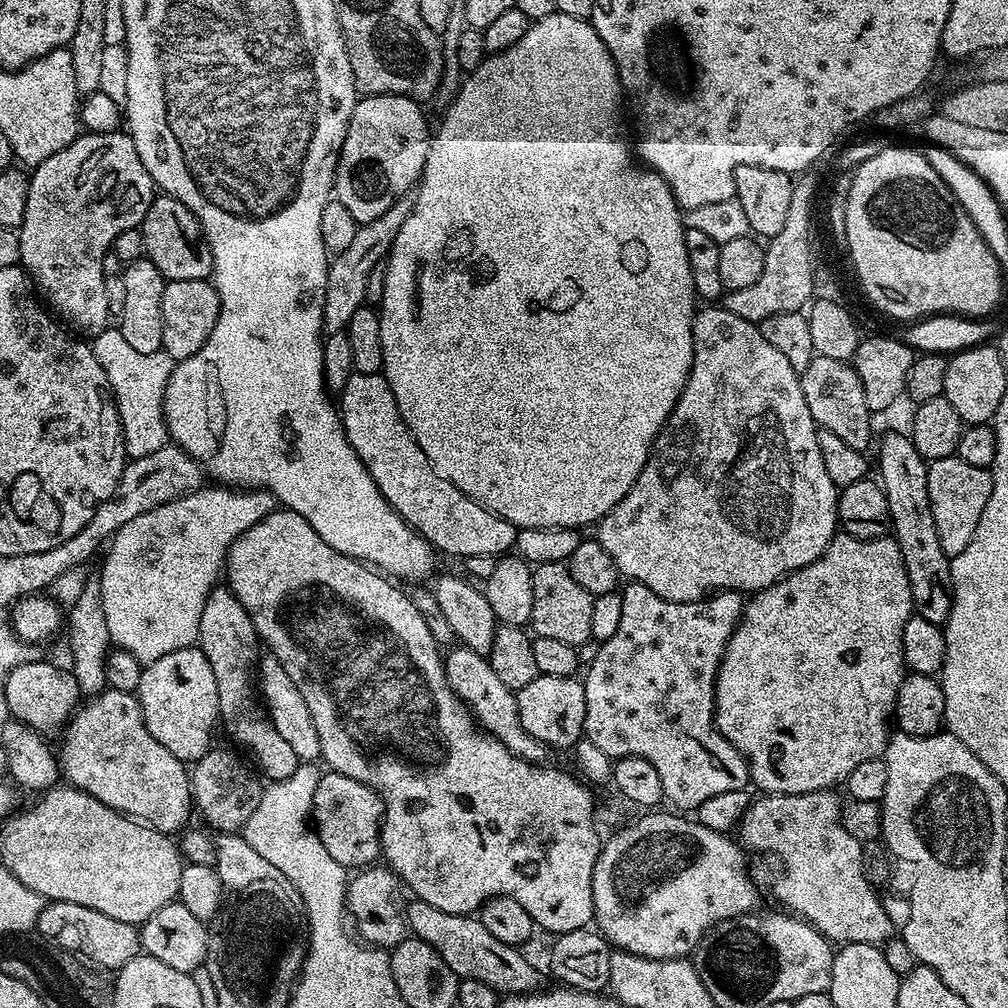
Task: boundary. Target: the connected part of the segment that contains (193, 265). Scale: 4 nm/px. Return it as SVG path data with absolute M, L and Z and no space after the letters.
M157 195L146 210L142 225L147 259L158 266L165 281L206 280L212 274L212 251L198 218L173 196Z

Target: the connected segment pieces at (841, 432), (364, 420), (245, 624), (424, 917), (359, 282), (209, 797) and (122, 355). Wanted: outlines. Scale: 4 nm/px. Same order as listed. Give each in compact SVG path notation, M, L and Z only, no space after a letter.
M815 355L810 366L800 373L800 385L802 394L806 394L806 406L810 406L810 414L817 426L830 434L838 434L838 438L842 438L846 446L854 446L854 450L869 451L874 416L868 411L862 382L849 361Z
M353 371L352 377L344 383L338 392L338 411L341 420L344 421L346 438L350 446L358 454L358 458L366 466L370 478L378 486L382 498L402 519L411 526L422 538L426 538L437 553L445 552L448 556L463 558L470 554L490 554L501 557L513 551L517 529L510 522L506 522L501 516L486 509L478 502L474 502L458 486L446 482L434 470L434 466L422 454L422 446L410 434L398 406L394 402L394 394L386 382L386 378L380 372L358 372Z
M226 586L213 587L212 593L206 598L198 647L202 654L206 654L206 662L210 662L210 670L214 670L214 682L218 682L222 728L256 759L255 767L265 777L268 775L269 781L290 778L290 774L294 774L301 760L298 754L294 754L294 750L290 750L290 746L286 746L286 738L278 734L271 720L256 720L258 657L262 652L262 644L250 614L246 614L242 602L238 602L236 595Z
M417 899L411 903L406 908L411 935L434 946L434 950L442 954L442 962L446 962L460 980L486 982L486 986L504 996L522 996L541 987L540 972L520 953L523 951L515 944L498 942L475 915L446 914L446 910L438 910L438 906Z
M415 191L407 192L400 196L378 218L359 225L354 239L346 250L335 253L328 265L328 277L326 278L326 294L324 295L324 332L342 332L347 329L350 318L354 318L354 310L365 307L366 285L370 283L370 273L380 268L387 261L388 252L392 249L394 238L398 238L398 230L402 230L402 222L410 218L410 210L414 210L416 201Z
M213 746L201 760L195 761L191 769L192 799L195 807L213 824L213 829L218 828L216 830L219 833L239 833L244 823L254 814L254 810L258 810L258 802L262 798L264 788L262 783L260 784L261 777L249 768L234 753Z
M110 326L91 341L90 347L98 366L106 370L109 389L116 401L120 425L124 428L124 451L133 460L169 443L168 427L164 421L164 395L170 382L174 361L162 350L154 354L141 354L126 343L119 327Z

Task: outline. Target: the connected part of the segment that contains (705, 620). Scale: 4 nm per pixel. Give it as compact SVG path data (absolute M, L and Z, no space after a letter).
M628 582L622 588L622 623L618 625L618 631L614 638L603 641L596 652L596 657L592 660L592 665L587 668L582 676L584 693L586 694L586 718L584 719L584 736L603 754L611 758L621 756L637 756L646 758L654 770L658 770L658 778L662 782L664 791L664 800L667 801L673 809L676 810L695 810L702 806L708 798L714 798L718 794L726 794L730 790L745 790L749 787L750 777L748 775L748 763L744 760L744 755L739 752L728 739L720 733L714 723L714 713L716 711L716 672L720 669L720 660L724 657L724 651L728 645L728 639L732 637L732 631L736 629L736 624L744 613L746 600L739 592L729 592L721 590L715 594L709 595L703 600L692 600L689 604L682 602L670 602L654 590L635 582Z

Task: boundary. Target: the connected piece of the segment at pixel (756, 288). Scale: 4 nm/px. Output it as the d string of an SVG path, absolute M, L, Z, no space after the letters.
M797 179L792 185L792 201L790 210L786 213L786 226L782 226L779 234L767 241L764 249L762 278L758 278L754 286L744 288L741 292L728 292L723 297L722 306L730 310L730 314L738 314L738 318L746 318L757 326L766 318L770 318L770 314L801 311L814 296L812 240L808 237L811 228L812 184L808 180Z

